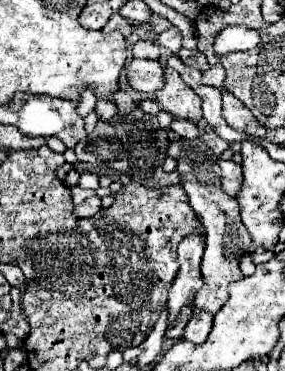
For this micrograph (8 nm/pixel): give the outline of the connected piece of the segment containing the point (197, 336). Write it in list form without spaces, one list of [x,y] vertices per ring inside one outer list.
[[[196,312],[184,328],[184,340],[194,342],[194,344],[202,344],[208,338],[210,330],[212,330],[212,314]]]

